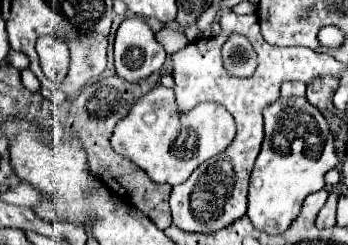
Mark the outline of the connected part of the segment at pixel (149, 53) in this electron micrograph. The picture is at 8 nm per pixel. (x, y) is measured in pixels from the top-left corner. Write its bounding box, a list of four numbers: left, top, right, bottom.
[114,18,166,82]

